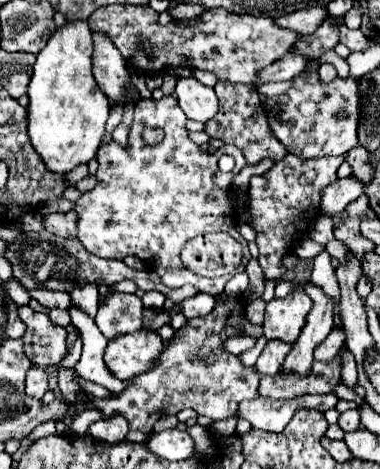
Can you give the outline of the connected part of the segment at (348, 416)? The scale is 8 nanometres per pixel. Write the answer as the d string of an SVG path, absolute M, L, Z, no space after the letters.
M351 409L351 411L345 411L341 413L339 417L339 427L343 431L355 431L359 427L359 409Z

